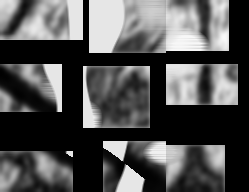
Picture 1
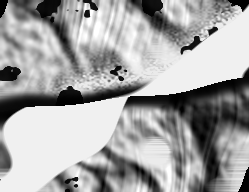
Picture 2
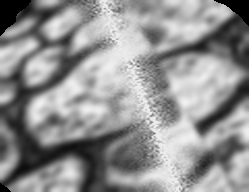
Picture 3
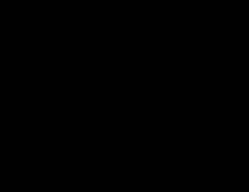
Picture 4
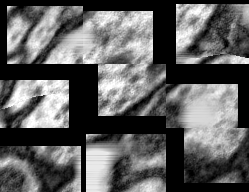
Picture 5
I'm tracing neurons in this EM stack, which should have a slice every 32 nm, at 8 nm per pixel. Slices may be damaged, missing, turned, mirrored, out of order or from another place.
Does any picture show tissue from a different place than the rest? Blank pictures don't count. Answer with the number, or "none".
none

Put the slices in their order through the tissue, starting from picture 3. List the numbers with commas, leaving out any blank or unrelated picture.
3, 5, 1, 2

